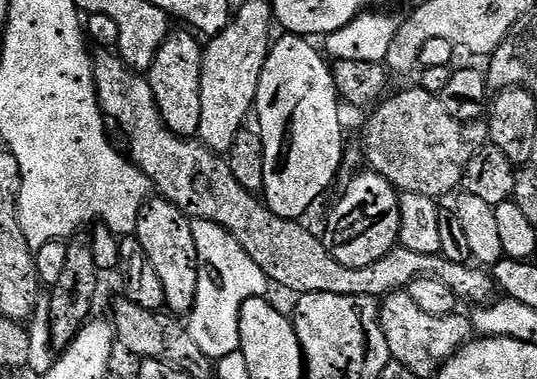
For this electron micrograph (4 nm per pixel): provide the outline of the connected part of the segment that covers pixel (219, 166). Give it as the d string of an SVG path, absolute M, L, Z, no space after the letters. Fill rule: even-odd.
M101 49L93 55L93 72L95 73L95 85L97 86L97 96L99 97L101 110L106 118L113 119L129 140L128 154L132 162L137 164L137 168L145 175L149 176L149 182L155 188L156 194L163 199L170 199L182 213L190 219L207 219L212 223L225 227L237 241L243 245L247 257L263 269L263 273L269 279L270 284L286 287L297 295L307 293L343 293L347 297L371 297L380 300L392 291L406 290L411 281L416 279L438 279L447 285L457 294L458 300L470 299L470 304L480 305L488 303L494 298L495 284L493 276L484 266L470 265L469 263L455 264L447 261L441 254L428 255L427 253L415 253L415 249L407 249L400 245L393 247L379 261L371 265L362 267L348 267L339 265L335 257L329 252L328 246L320 238L317 239L304 227L304 222L296 219L284 219L279 217L270 207L266 207L264 202L254 192L243 189L239 181L235 181L235 173L231 173L231 165L228 158L222 157L218 152L213 151L196 138L180 139L163 121L163 117L157 108L155 93L151 89L148 78L144 74L138 73L129 68L120 54L109 49Z

